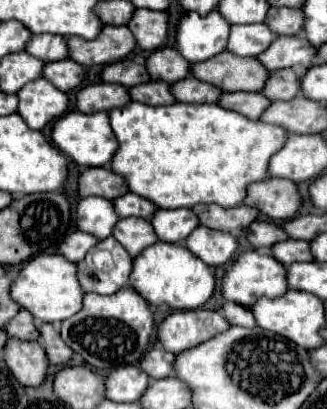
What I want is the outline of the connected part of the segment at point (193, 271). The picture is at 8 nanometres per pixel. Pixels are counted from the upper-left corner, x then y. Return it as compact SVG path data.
M157 242L133 258L133 274L129 284L151 304L163 306L167 304L173 310L195 310L201 308L215 292L215 274L213 270L201 262L195 254L191 254L183 244L165 244Z

